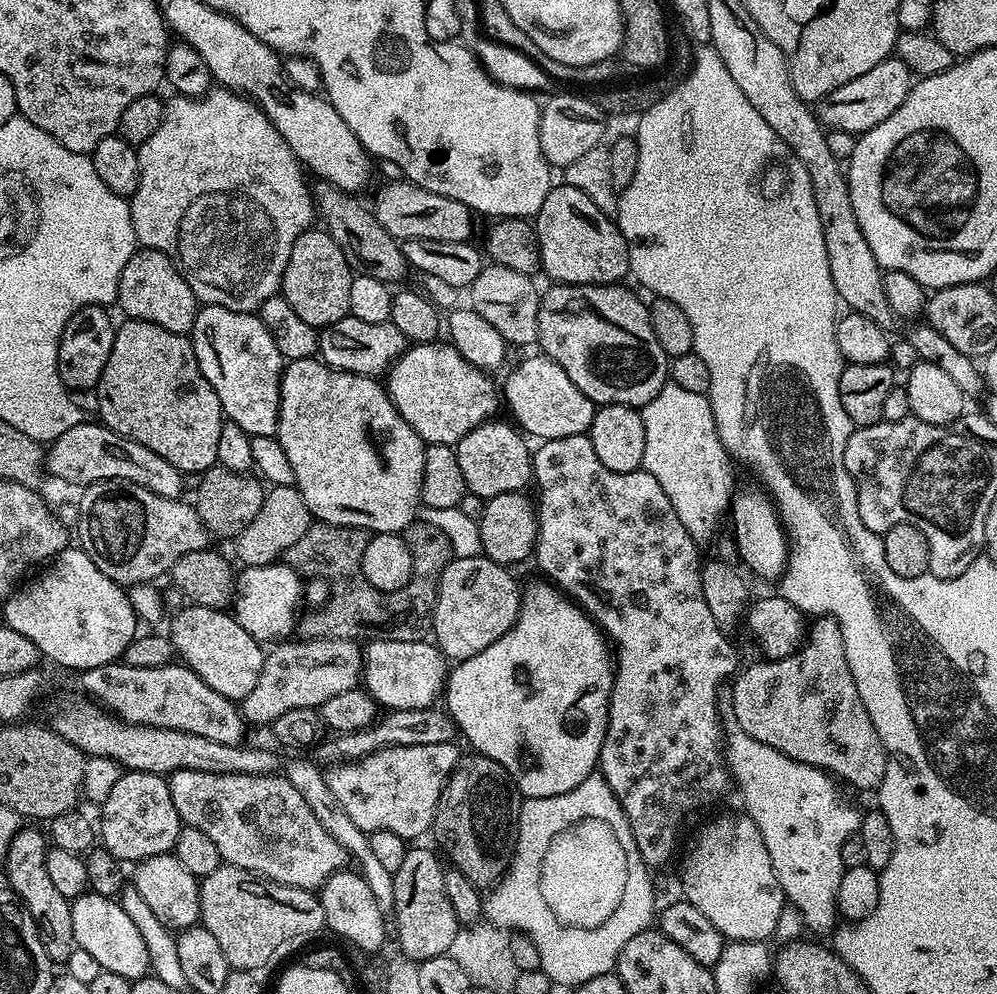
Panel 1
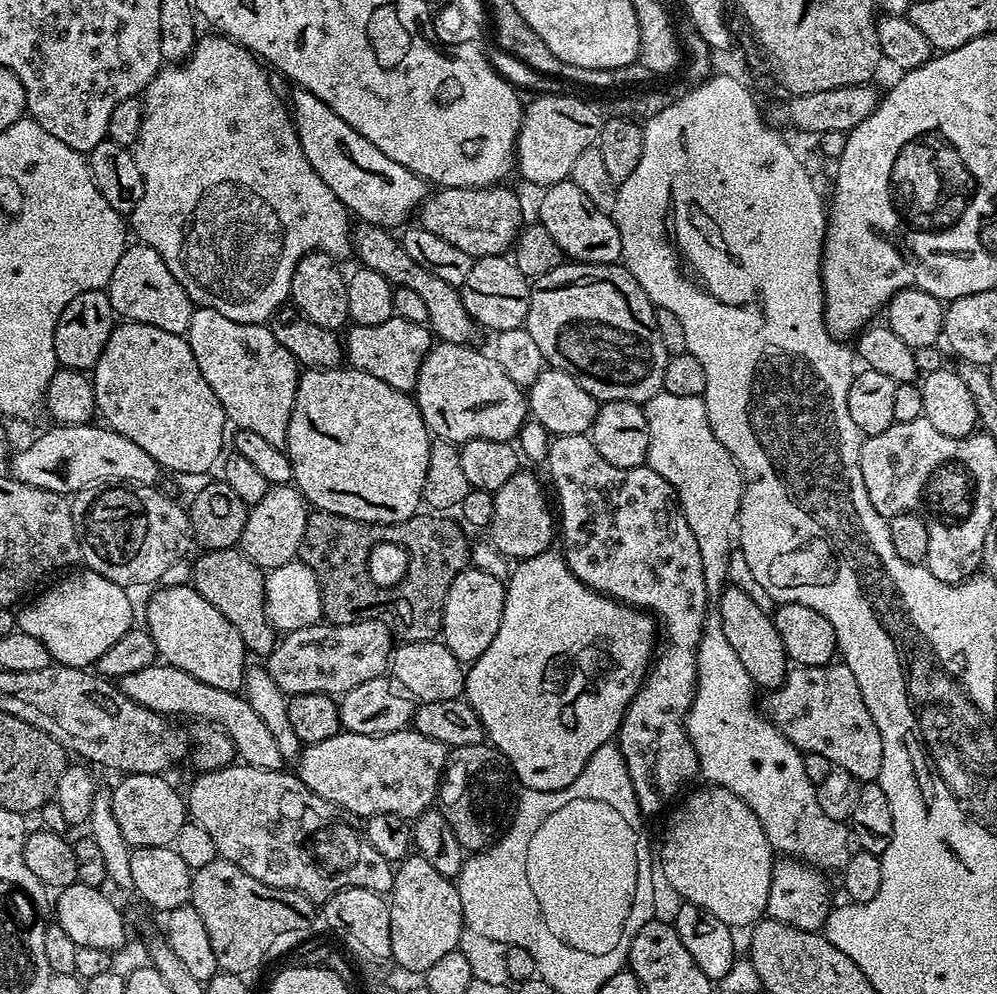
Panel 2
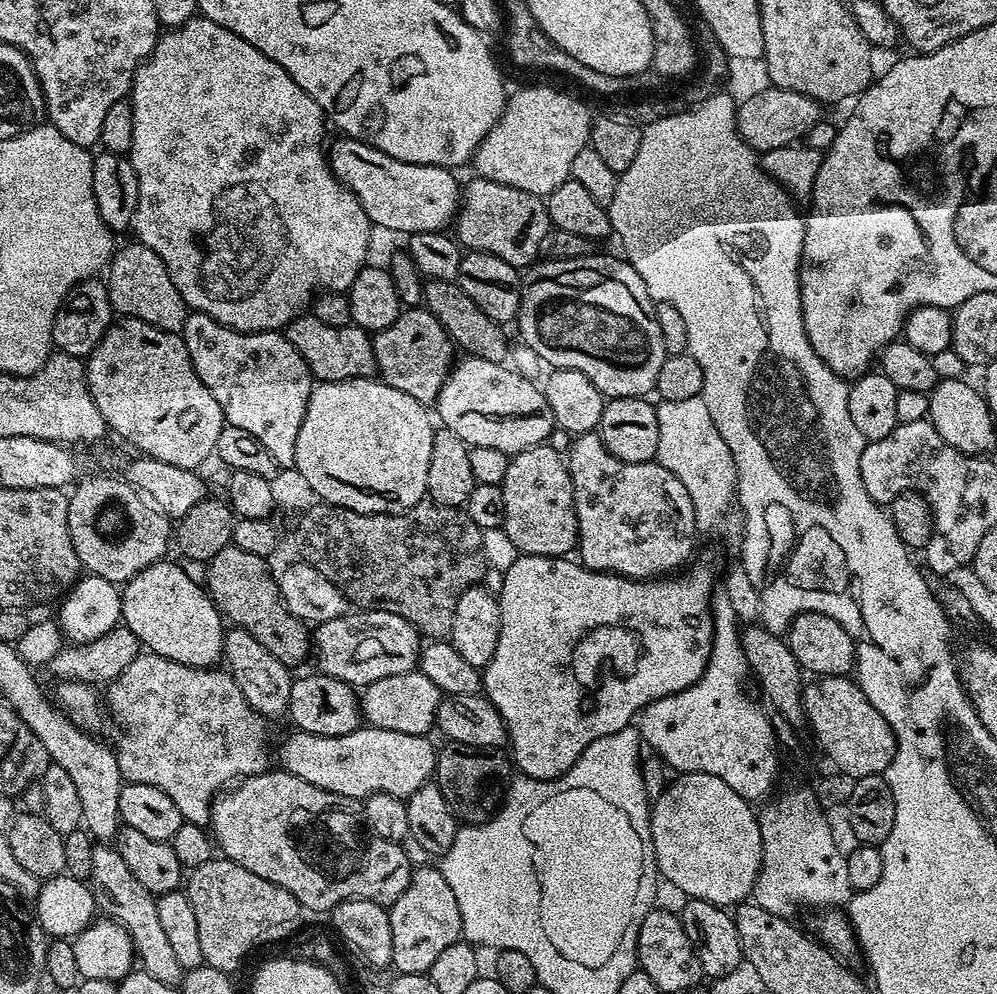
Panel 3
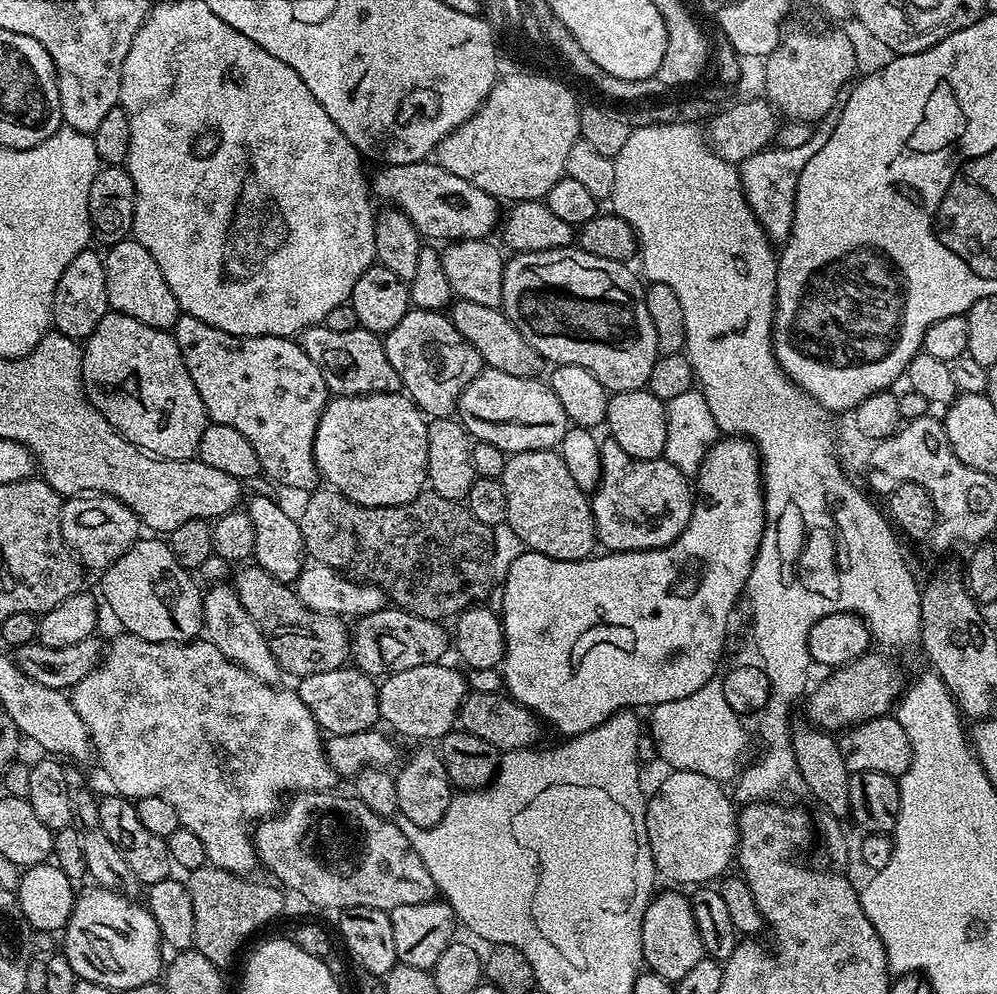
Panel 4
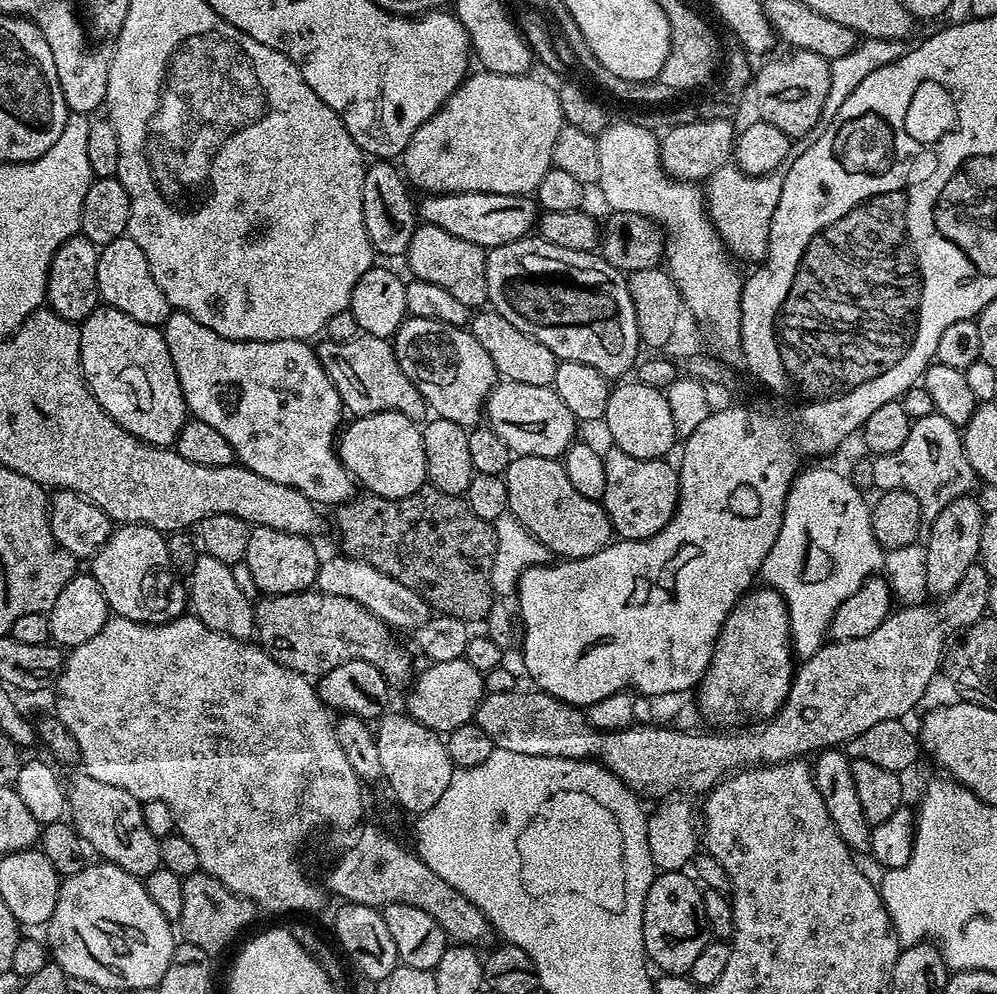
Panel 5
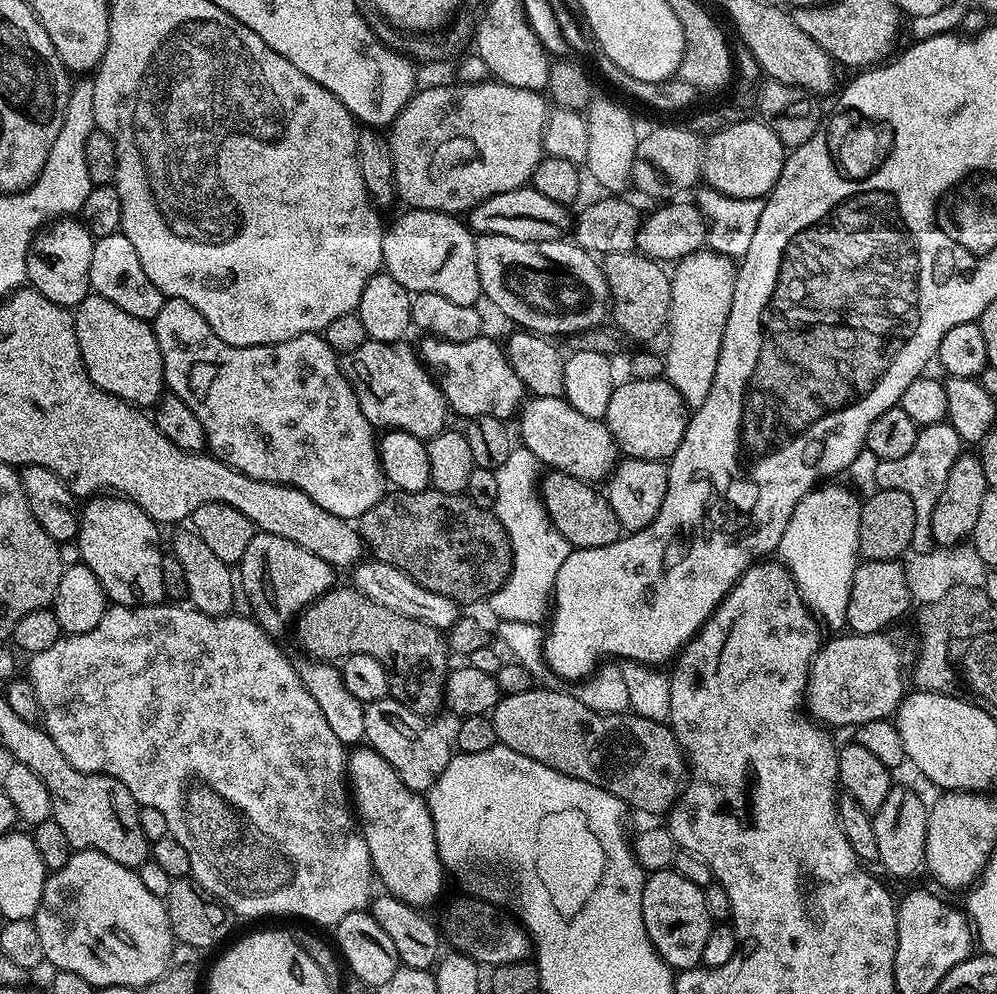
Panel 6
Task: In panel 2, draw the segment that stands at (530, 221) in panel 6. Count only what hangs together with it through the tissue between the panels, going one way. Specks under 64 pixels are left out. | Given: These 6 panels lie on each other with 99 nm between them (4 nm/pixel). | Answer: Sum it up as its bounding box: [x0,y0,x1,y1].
[290,87,430,230]

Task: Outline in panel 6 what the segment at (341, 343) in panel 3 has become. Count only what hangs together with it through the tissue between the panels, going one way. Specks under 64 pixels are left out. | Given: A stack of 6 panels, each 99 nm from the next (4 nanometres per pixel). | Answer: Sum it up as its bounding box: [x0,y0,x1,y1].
[339,338,450,442]

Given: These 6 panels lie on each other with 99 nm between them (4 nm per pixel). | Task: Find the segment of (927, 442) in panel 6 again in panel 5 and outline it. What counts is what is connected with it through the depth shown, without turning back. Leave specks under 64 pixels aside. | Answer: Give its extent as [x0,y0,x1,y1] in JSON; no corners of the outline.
[872,414,978,526]

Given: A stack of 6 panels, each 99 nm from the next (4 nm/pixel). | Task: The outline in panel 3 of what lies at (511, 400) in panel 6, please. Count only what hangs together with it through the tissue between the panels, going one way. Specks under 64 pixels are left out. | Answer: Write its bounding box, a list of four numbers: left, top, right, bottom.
[372,306,454,405]

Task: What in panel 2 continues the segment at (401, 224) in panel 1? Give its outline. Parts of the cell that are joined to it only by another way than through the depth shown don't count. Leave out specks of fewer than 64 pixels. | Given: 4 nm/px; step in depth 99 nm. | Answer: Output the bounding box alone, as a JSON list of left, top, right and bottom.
[418,186,526,258]

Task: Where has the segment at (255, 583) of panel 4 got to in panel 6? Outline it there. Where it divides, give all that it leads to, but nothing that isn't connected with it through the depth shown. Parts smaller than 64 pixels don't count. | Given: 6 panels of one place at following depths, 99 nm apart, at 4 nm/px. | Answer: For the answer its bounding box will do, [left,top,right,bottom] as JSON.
[298,586,450,714]

